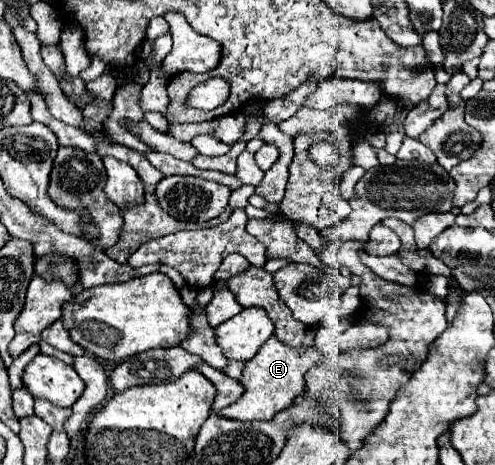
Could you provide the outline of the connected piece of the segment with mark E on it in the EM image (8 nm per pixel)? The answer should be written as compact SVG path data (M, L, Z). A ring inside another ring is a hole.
M270 336L258 354L246 362L242 378L238 380L244 386L244 394L238 402L216 412L220 418L252 422L252 420L272 420L280 410L288 408L294 398L304 390L302 378L312 368L312 364L320 364L324 356L316 348L290 348L282 344L276 336Z

